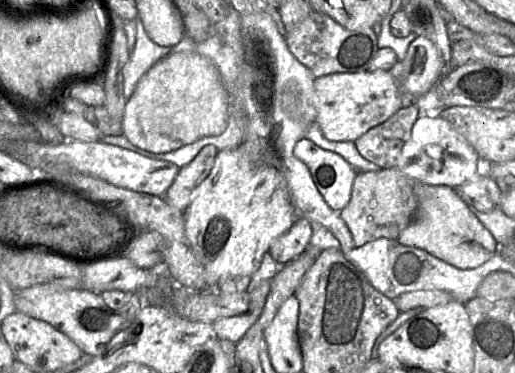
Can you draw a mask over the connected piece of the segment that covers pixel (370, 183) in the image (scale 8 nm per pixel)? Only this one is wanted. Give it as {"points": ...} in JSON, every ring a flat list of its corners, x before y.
{"points":[[396,167,357,173,352,185,350,201,339,211,340,217,351,232,354,248,381,237,398,240,399,235,413,220,416,212,414,183,415,181]]}

